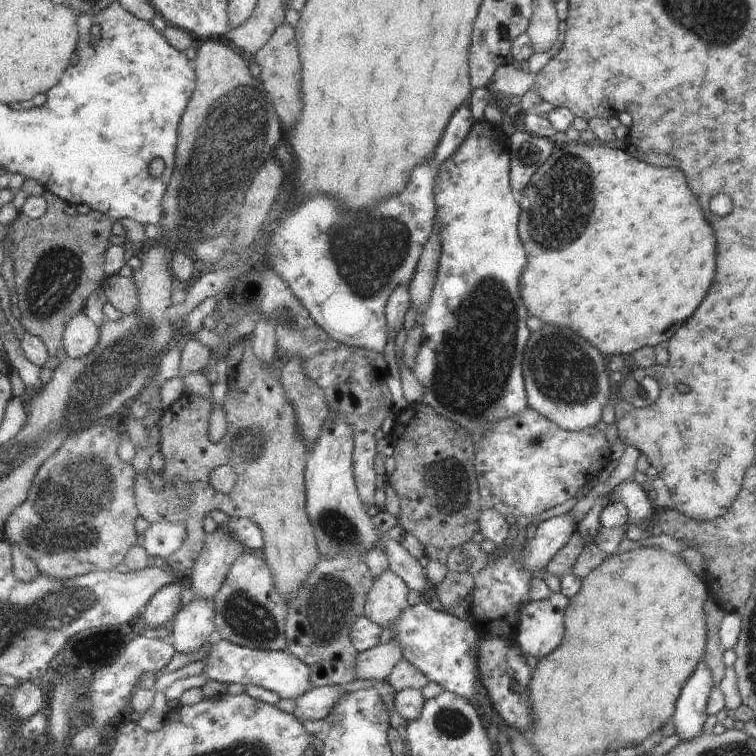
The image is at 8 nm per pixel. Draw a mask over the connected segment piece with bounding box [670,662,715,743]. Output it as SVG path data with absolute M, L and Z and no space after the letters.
M700 663L681 691L670 719L680 743L690 743L690 740L706 732L707 701L714 688L708 665Z

